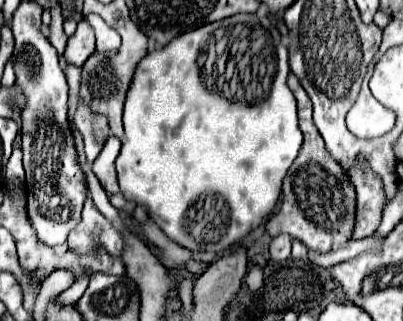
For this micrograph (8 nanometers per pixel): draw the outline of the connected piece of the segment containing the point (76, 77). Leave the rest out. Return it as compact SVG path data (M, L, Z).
M68 65L66 67L66 79L68 79L68 85L70 85L70 97L78 95L78 89L80 89L80 69L74 67L74 65Z

